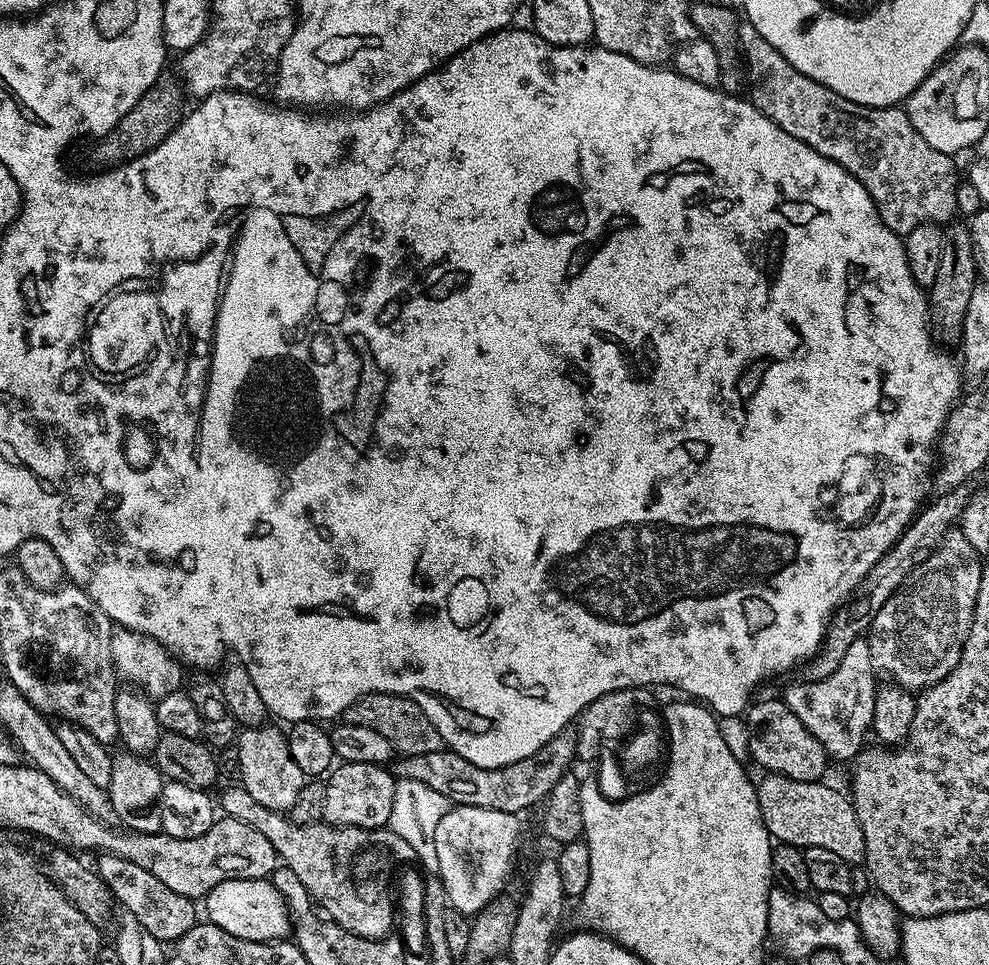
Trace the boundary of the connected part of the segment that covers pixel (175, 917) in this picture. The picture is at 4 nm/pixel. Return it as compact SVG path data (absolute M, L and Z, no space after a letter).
M109 852L97 855L95 860L95 872L109 888L113 901L123 911L134 914L134 918L138 918L138 922L142 922L142 926L146 926L146 930L154 934L154 938L161 942L181 940L198 923L197 905L182 894L174 894L174 890L158 882L158 878L150 874L150 870L142 870L142 866L134 866L134 862Z

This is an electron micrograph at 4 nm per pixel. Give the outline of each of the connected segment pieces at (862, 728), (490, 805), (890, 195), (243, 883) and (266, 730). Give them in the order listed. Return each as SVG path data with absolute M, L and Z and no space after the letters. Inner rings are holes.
M867 639L855 640L846 650L846 658L838 662L838 670L821 680L804 680L800 684L792 684L782 693L784 705L822 742L829 757L833 761L855 761L865 747L864 735L869 735L874 718L874 702L878 678L874 673L870 646Z
M572 730L559 732L542 750L534 750L534 754L522 758L518 762L510 762L510 766L501 768L483 768L474 766L474 762L466 762L462 754L445 750L434 754L414 754L397 759L391 765L393 776L402 780L423 782L430 790L438 790L453 805L482 806L486 810L502 810L524 814L527 808L532 808L547 800L554 782L558 778L569 775L572 760L576 755L576 733Z
M747 22L740 25L738 42L750 92L752 88L752 105L782 126L786 134L798 138L798 142L806 142L806 146L854 174L854 178L866 186L870 198L874 198L874 206L890 230L903 238L914 226L944 226L957 215L958 177L952 165L953 157L934 150L934 146L914 130L903 107L871 108L834 94L834 90L822 86L822 82L806 78L802 70L794 70L794 66Z
M227 880L214 890L210 890L207 896L203 897L202 908L208 911L207 923L217 924L226 934L234 934L234 938L246 938L254 942L274 941L285 939L290 932L290 917L288 914L288 901L282 898L280 891L268 880Z
M265 722L259 726L248 726L237 735L234 746L238 750L238 780L246 794L250 794L250 798L262 802L262 806L270 810L287 813L297 801L306 778L290 754L287 735L283 731L271 728L270 724Z

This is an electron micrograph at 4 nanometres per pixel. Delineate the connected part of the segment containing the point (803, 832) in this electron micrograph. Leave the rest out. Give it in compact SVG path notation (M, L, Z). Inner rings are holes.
M764 774L756 784L758 806L762 810L762 822L769 836L781 845L798 849L821 848L838 854L842 862L853 866L863 865L866 842L862 838L862 826L851 799L825 782L798 782L794 778Z

